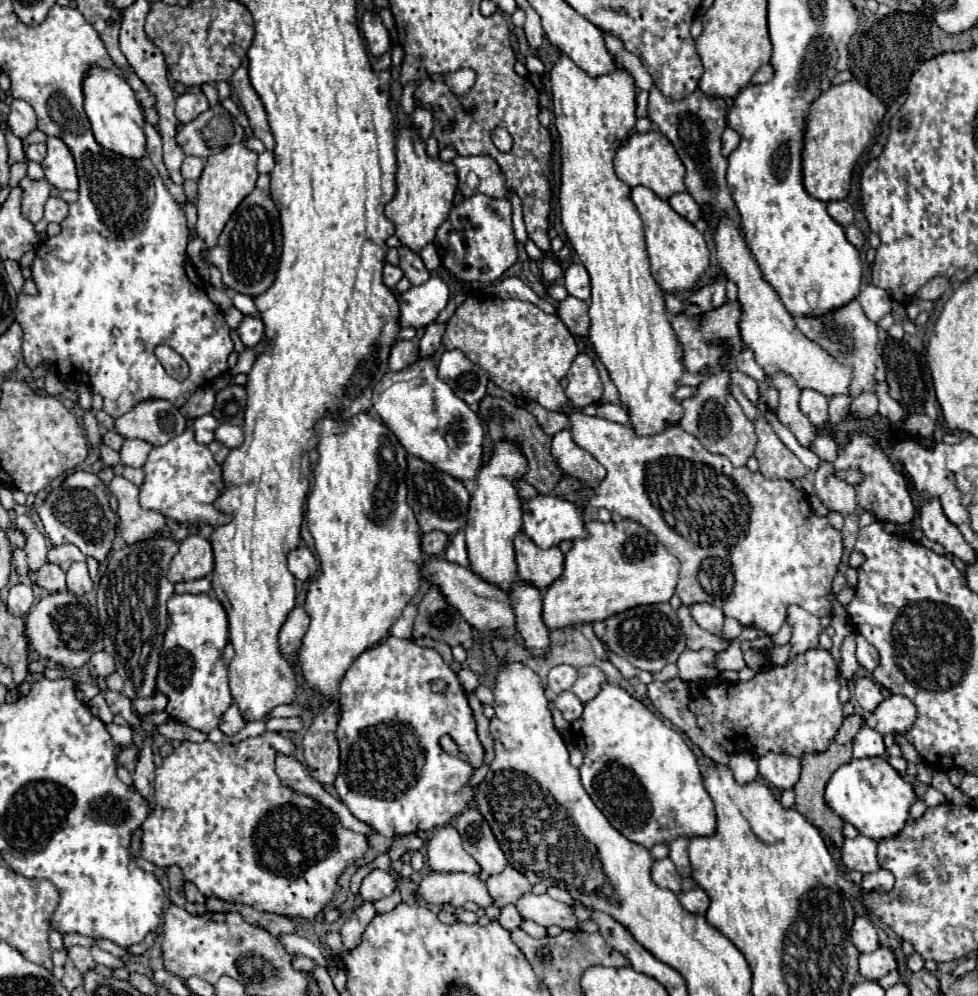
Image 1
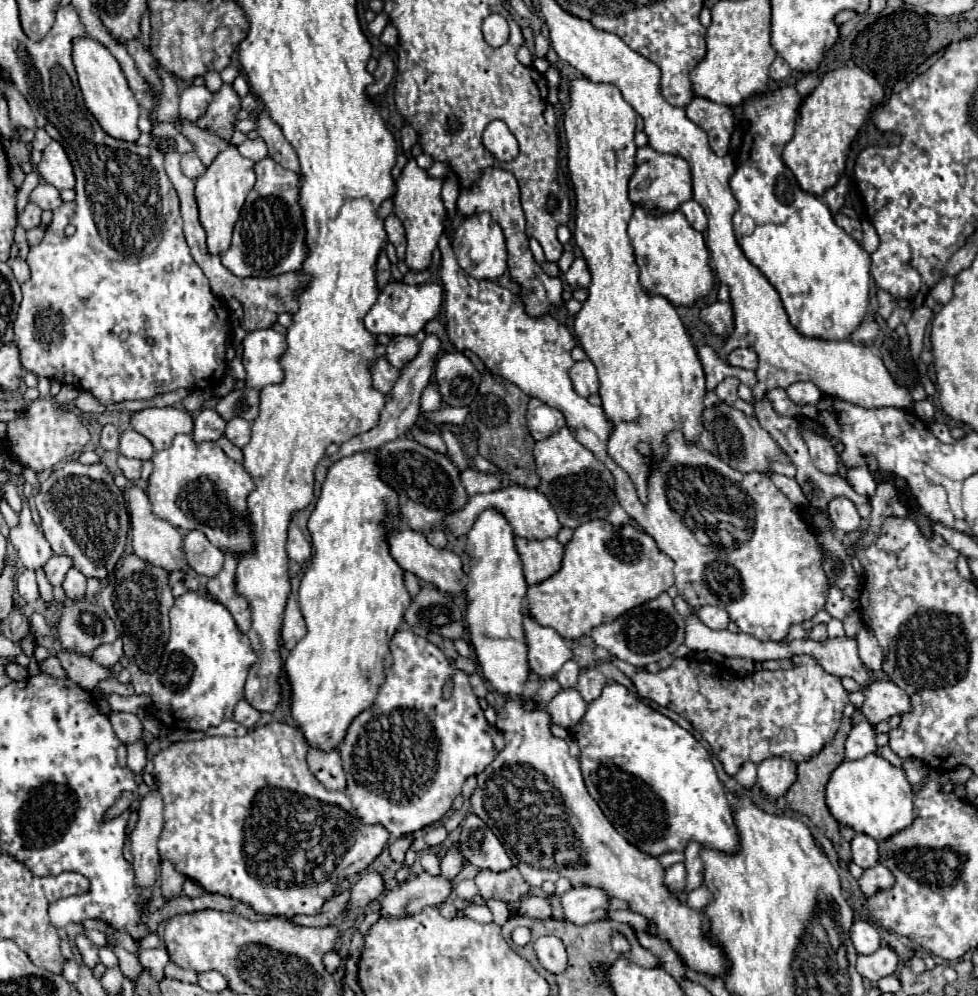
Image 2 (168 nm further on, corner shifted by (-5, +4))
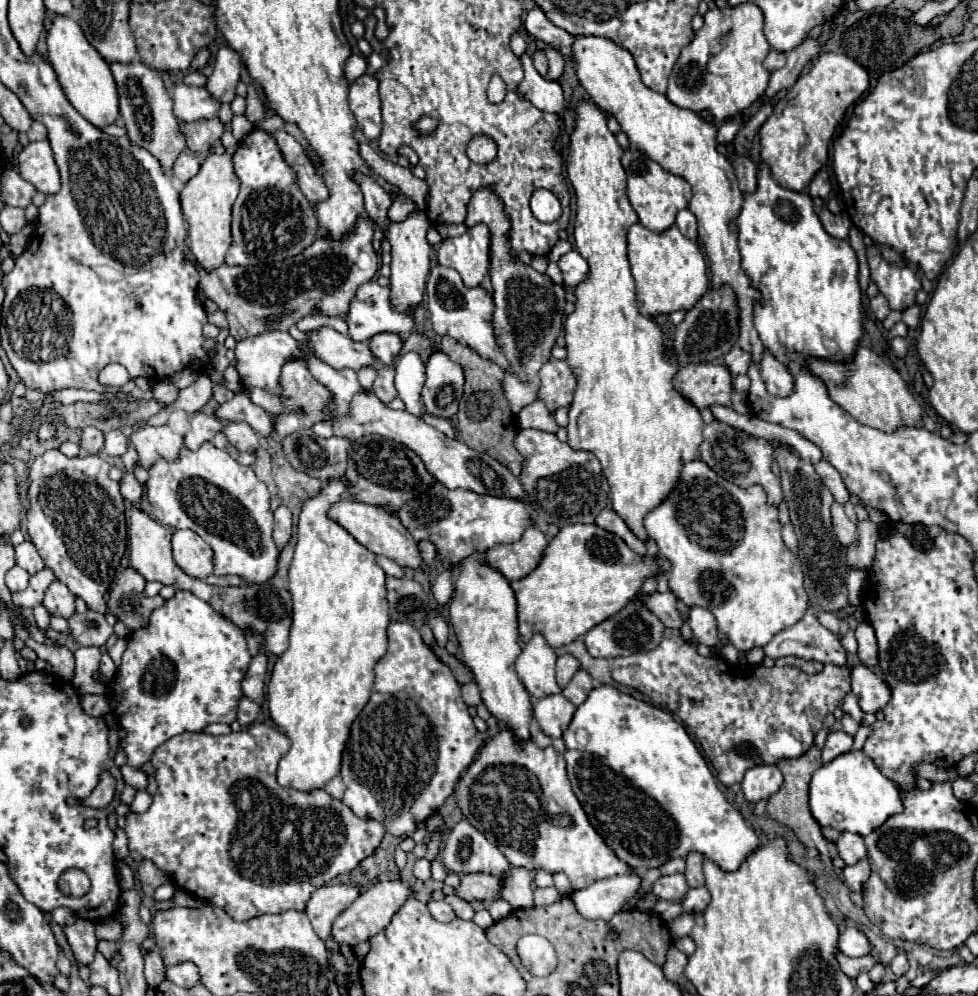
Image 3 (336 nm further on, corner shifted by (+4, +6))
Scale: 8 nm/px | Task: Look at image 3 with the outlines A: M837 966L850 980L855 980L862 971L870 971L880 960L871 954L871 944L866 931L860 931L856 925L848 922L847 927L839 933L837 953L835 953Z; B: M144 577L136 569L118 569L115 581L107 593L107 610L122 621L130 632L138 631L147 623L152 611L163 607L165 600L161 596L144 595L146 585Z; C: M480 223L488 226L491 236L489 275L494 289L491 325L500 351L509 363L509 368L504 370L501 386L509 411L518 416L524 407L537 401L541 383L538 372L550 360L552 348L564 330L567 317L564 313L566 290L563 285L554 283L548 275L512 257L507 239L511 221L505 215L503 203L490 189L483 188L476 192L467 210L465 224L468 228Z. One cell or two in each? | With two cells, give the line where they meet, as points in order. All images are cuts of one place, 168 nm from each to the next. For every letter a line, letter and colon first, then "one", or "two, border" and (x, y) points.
A: two, border (837, 951), (839, 950), (848, 956), (854, 957), (870, 954)
B: one
C: one

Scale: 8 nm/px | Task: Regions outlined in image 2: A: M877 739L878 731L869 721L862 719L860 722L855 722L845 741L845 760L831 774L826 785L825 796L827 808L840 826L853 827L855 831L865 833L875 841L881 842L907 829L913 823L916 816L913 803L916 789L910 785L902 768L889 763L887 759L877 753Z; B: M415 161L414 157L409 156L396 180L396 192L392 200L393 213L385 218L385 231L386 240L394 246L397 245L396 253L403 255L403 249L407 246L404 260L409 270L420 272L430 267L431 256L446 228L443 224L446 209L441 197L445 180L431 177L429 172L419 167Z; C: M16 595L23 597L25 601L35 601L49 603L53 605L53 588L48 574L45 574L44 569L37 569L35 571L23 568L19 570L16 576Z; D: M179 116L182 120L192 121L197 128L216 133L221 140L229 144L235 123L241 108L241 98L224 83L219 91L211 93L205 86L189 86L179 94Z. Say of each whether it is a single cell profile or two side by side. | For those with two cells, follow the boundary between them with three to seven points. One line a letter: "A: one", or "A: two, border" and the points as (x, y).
A: two, border (876, 753), (871, 752), (861, 758), (845, 760)
B: two, border (392, 214), (399, 219), (404, 229), (406, 245)
C: two, border (35, 571), (37, 586), (40, 600)
D: two, border (214, 94), (204, 112), (194, 122)

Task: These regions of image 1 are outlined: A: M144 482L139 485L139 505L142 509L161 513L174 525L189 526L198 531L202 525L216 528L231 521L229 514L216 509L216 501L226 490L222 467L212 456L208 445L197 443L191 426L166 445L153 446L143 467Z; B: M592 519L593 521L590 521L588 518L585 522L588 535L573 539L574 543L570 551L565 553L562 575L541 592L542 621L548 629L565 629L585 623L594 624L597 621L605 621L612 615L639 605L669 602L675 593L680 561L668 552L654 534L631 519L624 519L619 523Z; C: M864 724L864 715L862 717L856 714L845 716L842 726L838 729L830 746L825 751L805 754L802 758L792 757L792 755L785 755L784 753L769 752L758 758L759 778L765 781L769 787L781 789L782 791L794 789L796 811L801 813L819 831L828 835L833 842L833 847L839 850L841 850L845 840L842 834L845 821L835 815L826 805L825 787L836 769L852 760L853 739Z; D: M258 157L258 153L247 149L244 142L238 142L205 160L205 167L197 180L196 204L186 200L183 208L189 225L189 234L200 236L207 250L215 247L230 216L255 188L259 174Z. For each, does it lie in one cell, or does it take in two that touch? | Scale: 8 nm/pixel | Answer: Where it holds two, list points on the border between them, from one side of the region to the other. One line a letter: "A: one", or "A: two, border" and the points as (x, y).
A: one
B: one
C: two, border (801, 758), (799, 761), (799, 777), (793, 788)
D: two, border (195, 204), (196, 219), (195, 233)

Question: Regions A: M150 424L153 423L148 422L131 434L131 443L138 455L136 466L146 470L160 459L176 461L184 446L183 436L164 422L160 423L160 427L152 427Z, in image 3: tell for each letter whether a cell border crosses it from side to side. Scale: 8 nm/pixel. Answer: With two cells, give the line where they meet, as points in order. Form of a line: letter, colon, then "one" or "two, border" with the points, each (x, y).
A: one

